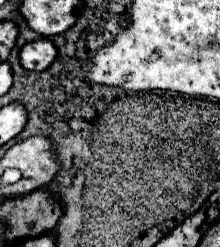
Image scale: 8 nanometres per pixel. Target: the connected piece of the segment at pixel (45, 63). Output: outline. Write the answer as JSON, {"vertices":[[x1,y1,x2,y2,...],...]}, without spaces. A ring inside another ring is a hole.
{"vertices":[[40,38,40,40,30,42,22,48,20,62,26,70,38,70,40,72,40,70,46,70,54,62,56,54,58,54,58,50,52,44,52,40]]}

